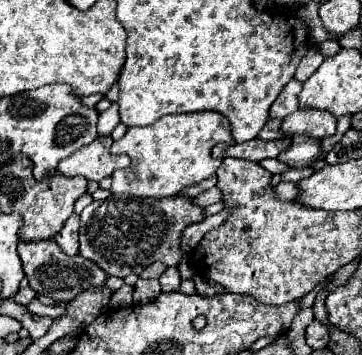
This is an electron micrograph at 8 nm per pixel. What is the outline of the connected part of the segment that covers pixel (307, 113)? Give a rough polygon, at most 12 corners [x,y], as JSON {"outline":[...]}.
{"outline":[[317,108],[283,118],[285,136],[333,136],[337,118]]}

